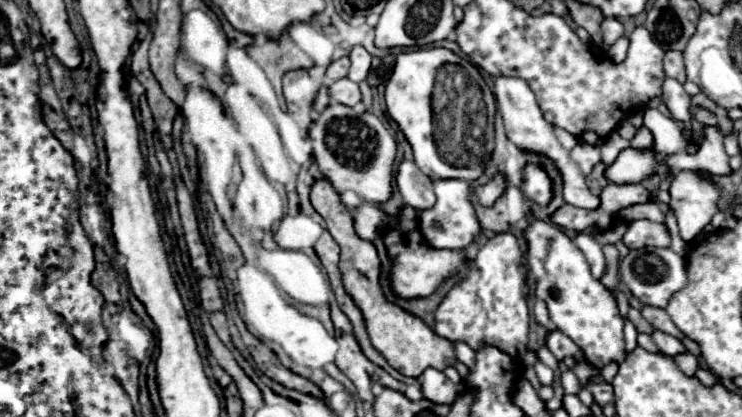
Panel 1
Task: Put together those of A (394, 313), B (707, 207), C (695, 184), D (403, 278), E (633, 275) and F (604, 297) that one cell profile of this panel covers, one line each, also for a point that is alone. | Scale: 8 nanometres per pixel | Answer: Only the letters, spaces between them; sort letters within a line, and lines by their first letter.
A
B C
D
E
F

